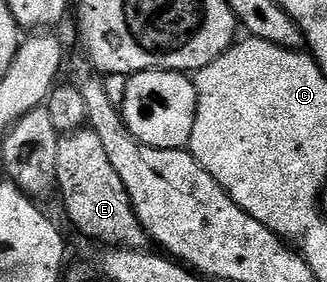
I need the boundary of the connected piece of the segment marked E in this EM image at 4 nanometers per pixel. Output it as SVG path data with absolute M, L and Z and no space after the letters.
M89 127L76 129L67 133L58 142L56 151L57 188L62 189L62 201L66 204L66 215L71 223L86 237L94 241L103 241L103 246L117 247L119 249L132 249L142 251L147 248L148 238L132 203L128 199L128 191L124 191L124 183L120 175L116 175L116 167L112 167L112 159L108 159L104 143L96 131Z

